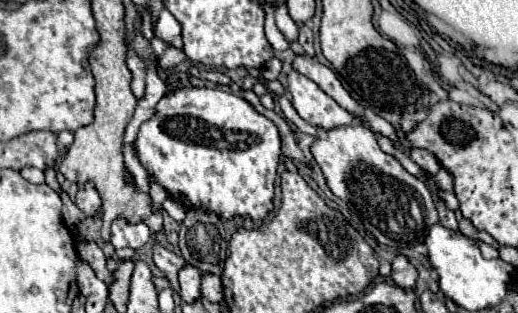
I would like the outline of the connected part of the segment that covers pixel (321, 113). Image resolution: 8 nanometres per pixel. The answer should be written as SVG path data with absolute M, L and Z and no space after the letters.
M292 70L288 74L288 92L292 94L292 106L296 112L316 128L332 130L352 124L352 116L336 104L316 82L304 74Z

